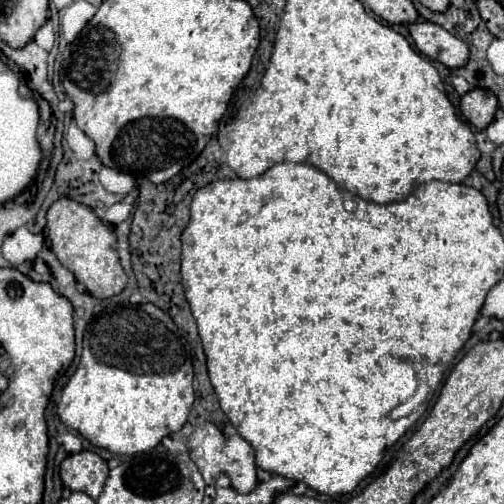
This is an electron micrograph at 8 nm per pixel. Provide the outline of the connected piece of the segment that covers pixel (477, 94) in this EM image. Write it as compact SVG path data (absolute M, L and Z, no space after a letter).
M477 88L463 96L461 112L465 114L465 118L469 118L469 122L475 128L485 130L495 120L495 114L499 112L499 102L497 102L495 94L491 94L489 90Z

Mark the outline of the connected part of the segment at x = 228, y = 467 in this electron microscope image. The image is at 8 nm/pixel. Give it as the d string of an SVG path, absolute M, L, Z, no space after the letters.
M233 436L223 450L223 456L225 458L221 458L219 466L225 474L231 476L233 488L237 492L255 490L259 480L257 480L257 464L251 444L245 442L241 436Z

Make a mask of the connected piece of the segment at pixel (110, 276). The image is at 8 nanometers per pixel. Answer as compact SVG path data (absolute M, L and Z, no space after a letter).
M59 198L47 212L47 236L51 238L59 262L75 274L77 282L83 284L91 296L105 300L123 292L127 286L127 274L119 262L117 236L91 208L71 198Z

